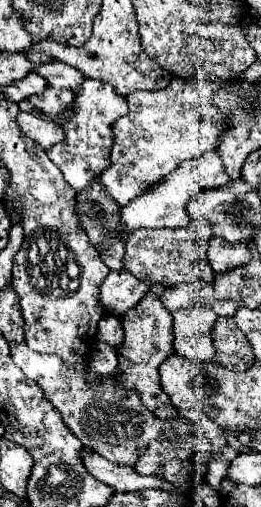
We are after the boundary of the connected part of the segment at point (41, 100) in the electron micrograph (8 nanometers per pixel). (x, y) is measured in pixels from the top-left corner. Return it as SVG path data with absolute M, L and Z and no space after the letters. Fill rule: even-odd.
M46 86L44 92L34 94L28 98L28 102L48 114L56 114L60 110L64 110L68 104L72 104L74 100L74 92L70 90L56 90L52 86Z

